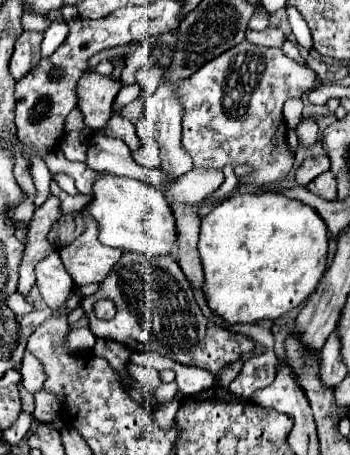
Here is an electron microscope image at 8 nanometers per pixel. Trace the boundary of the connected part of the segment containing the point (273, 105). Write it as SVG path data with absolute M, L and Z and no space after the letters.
M249 42L237 44L229 52L209 60L203 64L189 80L181 80L181 88L177 88L177 96L181 96L181 106L185 108L183 116L183 146L193 158L195 168L217 168L231 164L249 164L253 174L245 178L247 184L269 186L283 180L293 166L293 156L289 156L285 142L285 122L283 122L283 104L289 98L301 98L305 90L309 90L315 82L317 74L311 68L297 64L287 58L281 50L253 46Z

